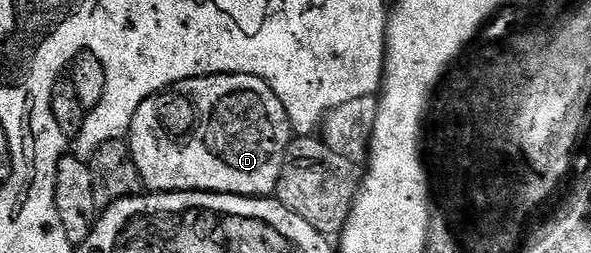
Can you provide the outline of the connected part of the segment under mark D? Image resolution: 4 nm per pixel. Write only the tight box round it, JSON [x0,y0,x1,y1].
[126,74,294,196]

